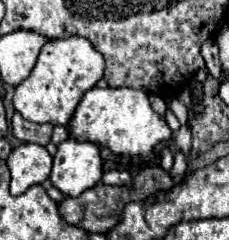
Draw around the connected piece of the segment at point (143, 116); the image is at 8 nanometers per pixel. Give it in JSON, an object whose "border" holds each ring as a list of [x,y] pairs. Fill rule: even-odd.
{"border":[[[130,87],[88,89],[68,123],[68,135],[76,141],[90,141],[108,147],[116,155],[128,155],[136,163],[148,163],[150,159],[154,159],[154,145],[158,141],[172,139],[172,131],[166,121],[162,121],[152,111],[148,95],[140,89]]]}

